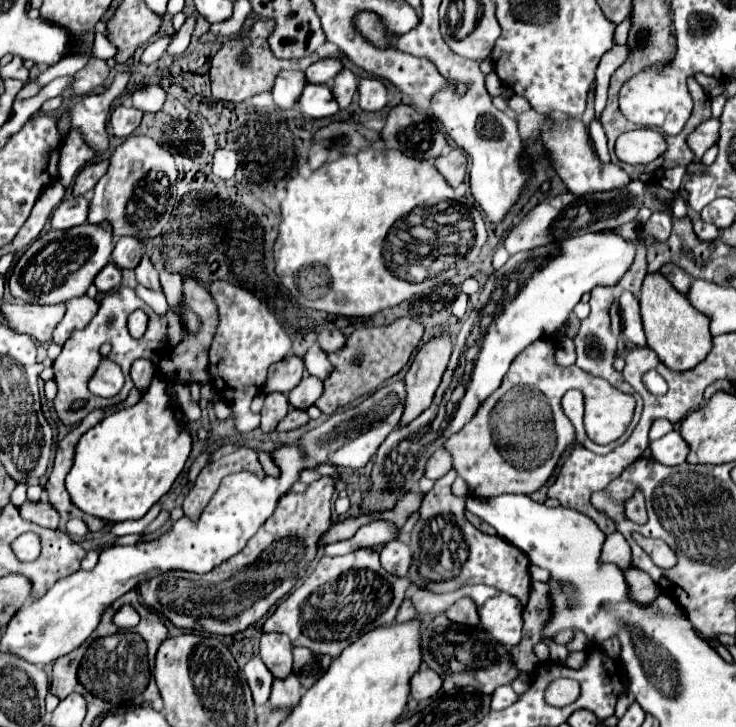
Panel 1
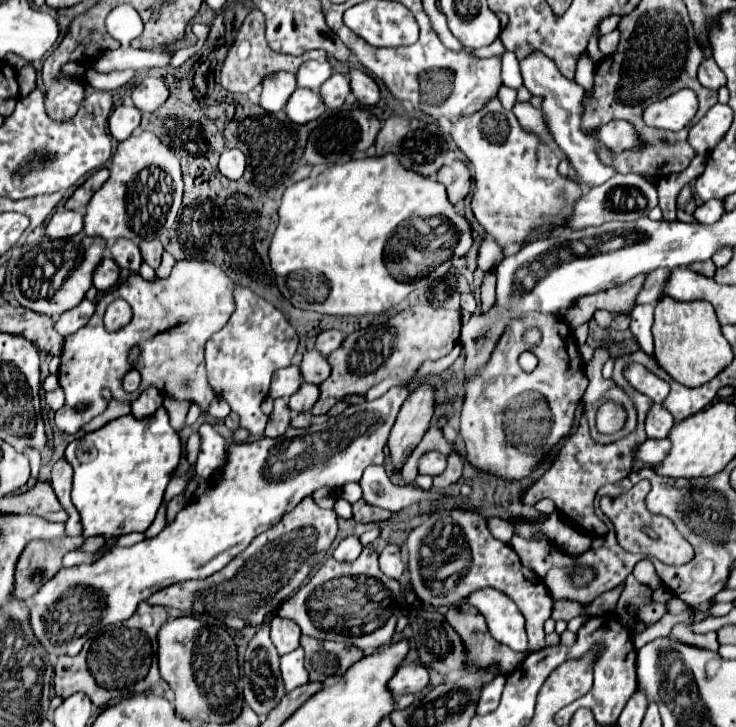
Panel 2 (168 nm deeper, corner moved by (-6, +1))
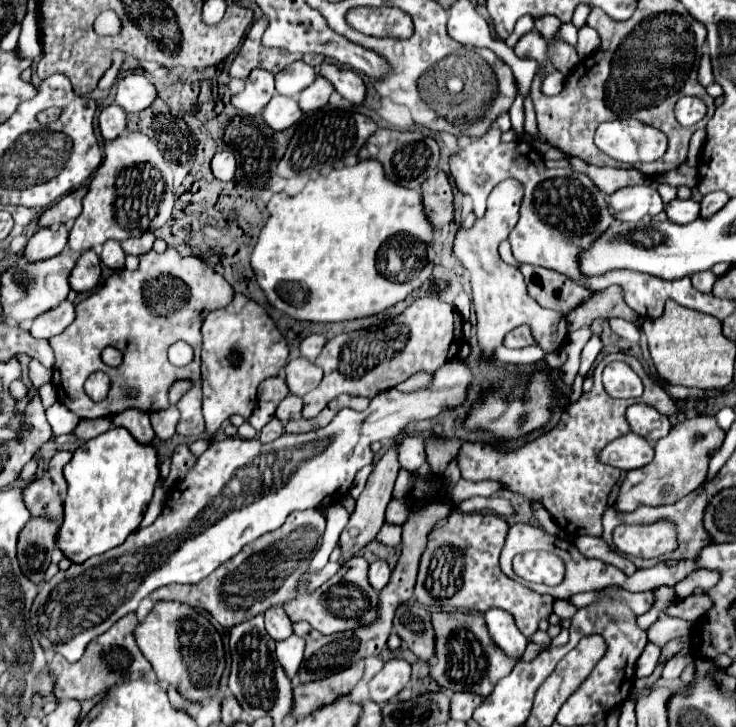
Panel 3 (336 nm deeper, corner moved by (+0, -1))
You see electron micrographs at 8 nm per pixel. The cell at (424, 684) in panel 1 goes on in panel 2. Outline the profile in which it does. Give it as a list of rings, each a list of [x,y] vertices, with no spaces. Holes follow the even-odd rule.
[[[410,663],[410,665],[400,665],[396,675],[390,681],[390,691],[394,695],[406,695],[406,693],[420,693],[426,689],[430,683],[430,673],[424,665]]]

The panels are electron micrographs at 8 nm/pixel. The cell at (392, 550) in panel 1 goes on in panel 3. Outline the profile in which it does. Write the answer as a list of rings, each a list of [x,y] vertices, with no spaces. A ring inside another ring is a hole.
[[[376,559],[370,563],[370,569],[368,569],[368,581],[370,585],[380,591],[390,579],[390,569],[388,569],[388,563],[382,561],[382,559]]]

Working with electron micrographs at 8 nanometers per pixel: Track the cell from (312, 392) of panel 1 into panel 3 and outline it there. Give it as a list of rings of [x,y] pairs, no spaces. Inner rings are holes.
[[[288,395],[284,401],[280,401],[274,417],[278,417],[282,423],[288,423],[292,419],[292,415],[296,415],[300,411],[302,411],[302,399],[296,395]]]

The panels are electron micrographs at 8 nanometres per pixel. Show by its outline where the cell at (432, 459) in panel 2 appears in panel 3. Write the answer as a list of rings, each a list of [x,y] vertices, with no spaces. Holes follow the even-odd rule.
[[[404,437],[396,449],[398,449],[400,467],[408,469],[410,473],[414,473],[422,463],[426,463],[424,439],[420,437]]]

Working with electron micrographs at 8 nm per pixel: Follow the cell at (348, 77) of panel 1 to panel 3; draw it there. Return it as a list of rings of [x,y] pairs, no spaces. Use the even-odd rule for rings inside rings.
[[[318,77],[312,85],[308,85],[300,95],[298,95],[298,105],[300,109],[306,113],[306,111],[314,111],[314,109],[320,109],[328,103],[328,97],[332,93],[332,85],[324,79],[324,77]]]

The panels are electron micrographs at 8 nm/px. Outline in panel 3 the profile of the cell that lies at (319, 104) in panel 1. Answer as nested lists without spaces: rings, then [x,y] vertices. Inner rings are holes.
[[[274,95],[270,103],[262,109],[262,119],[268,121],[272,131],[284,131],[302,117],[302,111],[292,97]]]

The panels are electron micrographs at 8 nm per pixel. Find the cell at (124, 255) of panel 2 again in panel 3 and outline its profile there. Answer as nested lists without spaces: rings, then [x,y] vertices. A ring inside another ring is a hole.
[[[106,241],[102,245],[100,259],[102,259],[102,263],[106,267],[110,267],[110,269],[124,269],[124,257],[126,255],[124,255],[124,251],[122,251],[118,241]]]

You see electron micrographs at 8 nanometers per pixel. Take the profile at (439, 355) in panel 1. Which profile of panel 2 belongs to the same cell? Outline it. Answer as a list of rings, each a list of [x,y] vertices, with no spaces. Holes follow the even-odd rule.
[[[420,383],[410,391],[406,403],[402,405],[398,419],[392,427],[388,447],[396,469],[402,469],[412,449],[420,443],[422,435],[430,427],[436,407],[436,387],[430,383]]]

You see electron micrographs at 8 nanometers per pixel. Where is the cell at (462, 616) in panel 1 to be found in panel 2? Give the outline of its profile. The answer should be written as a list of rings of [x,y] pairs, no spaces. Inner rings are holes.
[[[462,601],[462,605],[458,605],[458,607],[448,609],[446,619],[462,635],[462,641],[468,649],[470,665],[486,667],[496,661],[496,663],[500,663],[502,673],[508,675],[526,657],[526,655],[514,653],[506,645],[500,645],[498,641],[494,641],[480,611],[476,607],[470,607],[470,603],[466,603],[466,601]]]

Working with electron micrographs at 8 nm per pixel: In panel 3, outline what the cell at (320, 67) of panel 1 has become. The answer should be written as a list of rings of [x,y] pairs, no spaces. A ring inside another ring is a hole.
[[[296,61],[288,65],[284,71],[276,73],[276,93],[286,95],[286,97],[296,97],[304,87],[308,87],[316,79],[314,67]]]

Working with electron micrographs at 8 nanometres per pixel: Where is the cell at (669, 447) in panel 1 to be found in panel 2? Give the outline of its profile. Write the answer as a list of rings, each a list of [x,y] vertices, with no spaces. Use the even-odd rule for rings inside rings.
[[[646,439],[638,449],[636,457],[644,465],[658,465],[670,453],[670,439]]]

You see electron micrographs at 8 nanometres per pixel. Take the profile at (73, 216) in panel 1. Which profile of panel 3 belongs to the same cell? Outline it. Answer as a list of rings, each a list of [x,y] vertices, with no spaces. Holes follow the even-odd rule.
[[[60,225],[58,229],[38,229],[26,249],[24,249],[24,259],[26,261],[44,261],[48,257],[56,257],[60,251],[64,251],[68,243],[68,229],[66,225]]]

